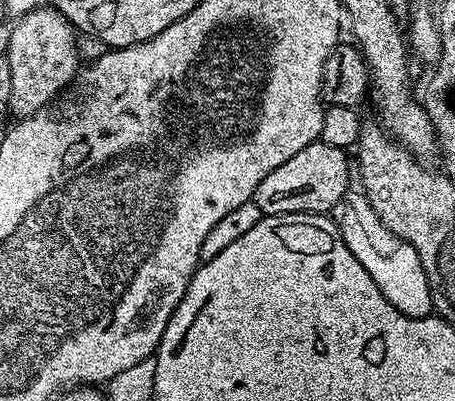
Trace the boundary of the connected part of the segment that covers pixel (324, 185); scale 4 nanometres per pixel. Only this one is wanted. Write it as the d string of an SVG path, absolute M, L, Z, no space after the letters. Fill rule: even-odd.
M314 142L303 146L303 150L299 150L299 154L295 154L295 158L287 158L287 162L283 162L283 166L275 166L275 170L271 170L271 174L267 174L267 178L263 178L263 182L259 182L252 203L259 206L262 216L278 216L292 212L329 214L339 198L342 198L343 194L351 188L351 182L349 182L351 160L350 157L348 160L345 156L348 156L346 149L336 148L330 144Z

